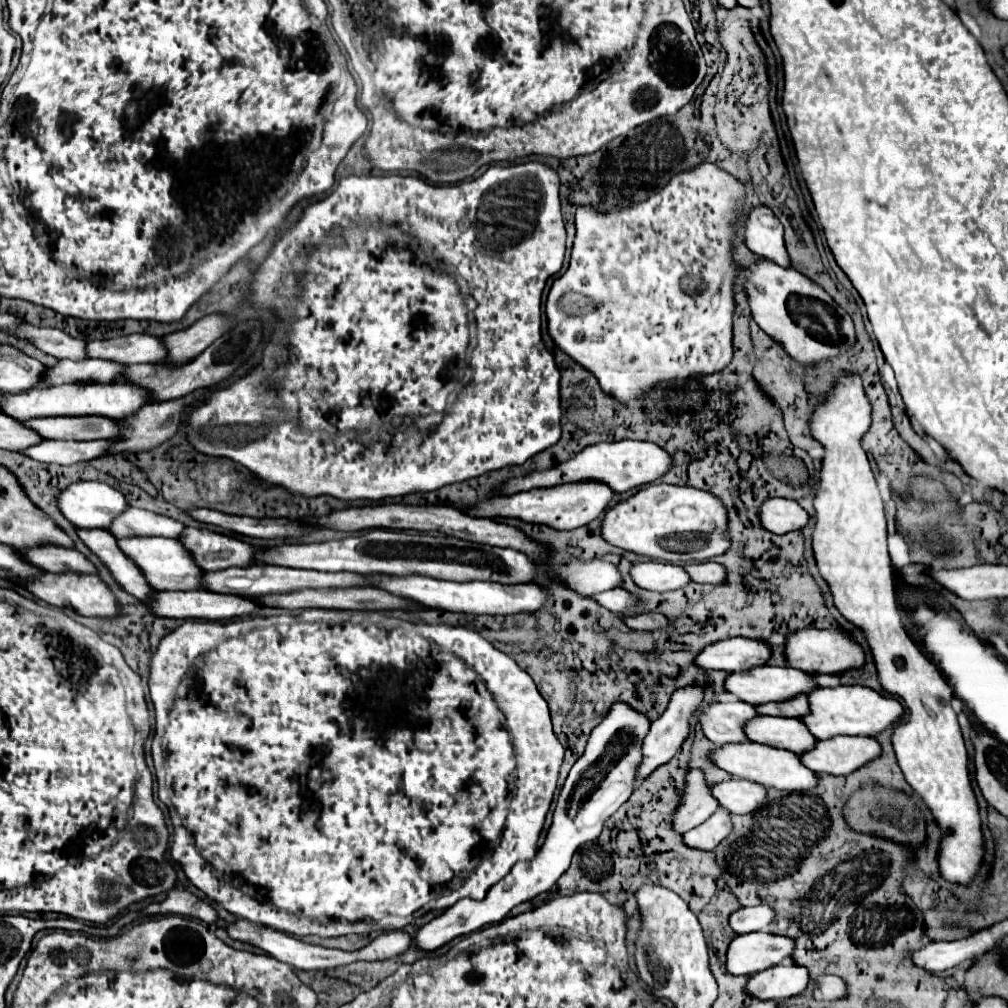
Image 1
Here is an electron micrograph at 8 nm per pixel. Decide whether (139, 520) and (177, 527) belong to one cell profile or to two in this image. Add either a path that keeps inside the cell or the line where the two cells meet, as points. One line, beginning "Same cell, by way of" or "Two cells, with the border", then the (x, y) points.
Same cell, by way of (158, 527)

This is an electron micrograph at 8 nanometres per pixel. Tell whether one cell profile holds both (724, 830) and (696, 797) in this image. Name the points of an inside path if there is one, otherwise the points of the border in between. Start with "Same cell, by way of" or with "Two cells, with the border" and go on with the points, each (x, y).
Two cells, with the border (682, 835), (690, 832), (693, 828), (699, 827), (719, 808)

